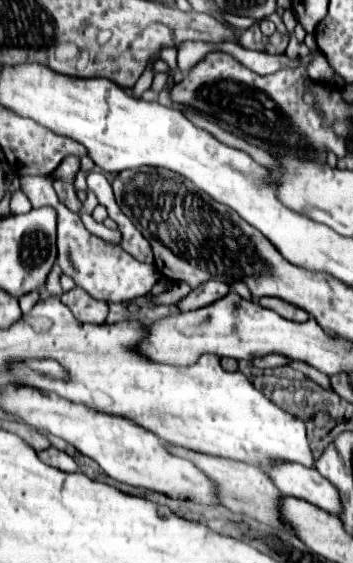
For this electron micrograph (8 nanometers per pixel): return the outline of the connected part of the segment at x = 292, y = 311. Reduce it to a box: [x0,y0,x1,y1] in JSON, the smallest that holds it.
[258,298,310,322]

